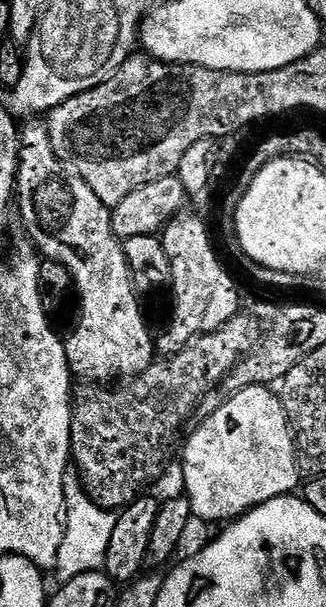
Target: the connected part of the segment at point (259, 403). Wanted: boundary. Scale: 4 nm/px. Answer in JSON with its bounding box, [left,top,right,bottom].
[184,386,301,523]

